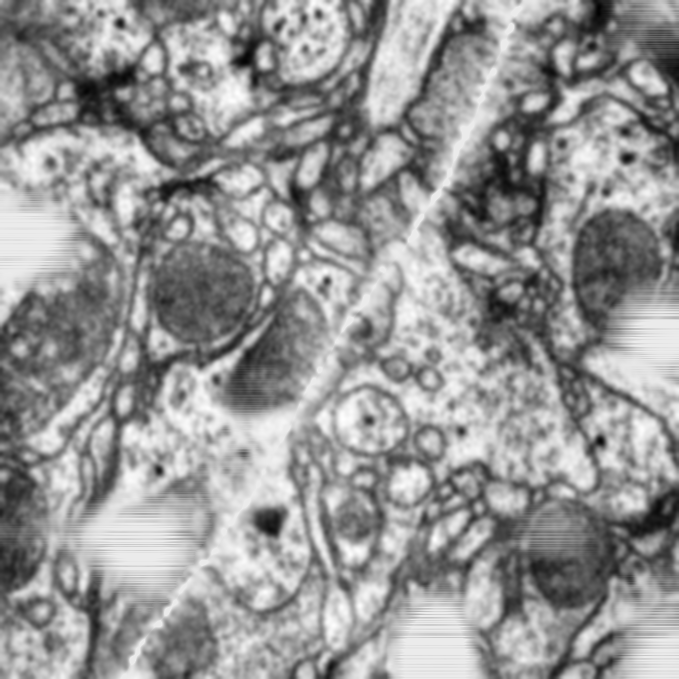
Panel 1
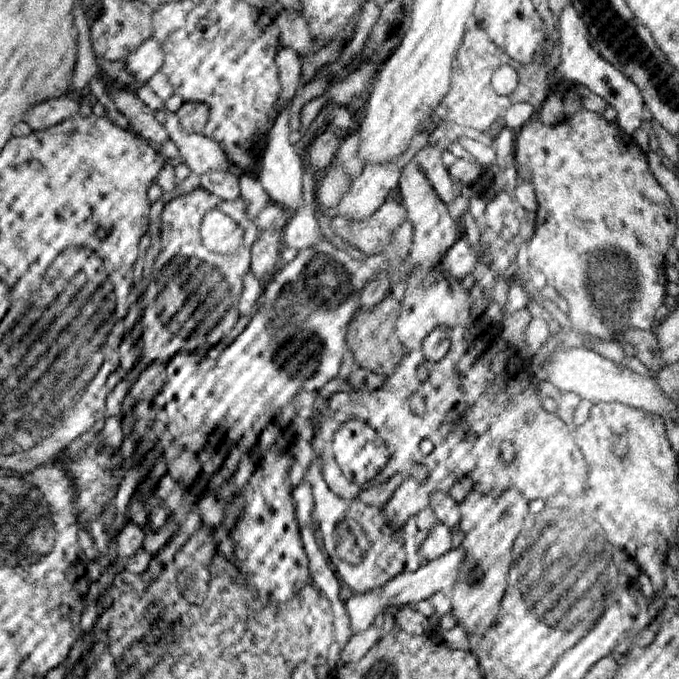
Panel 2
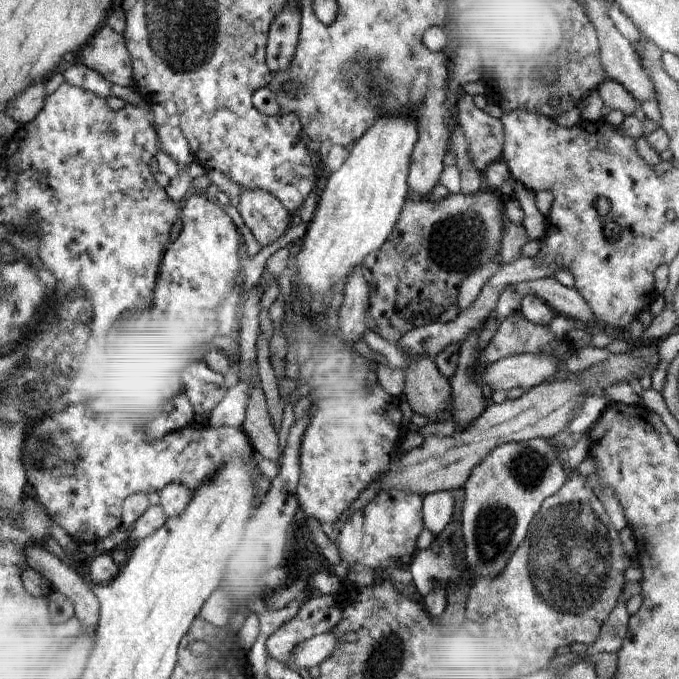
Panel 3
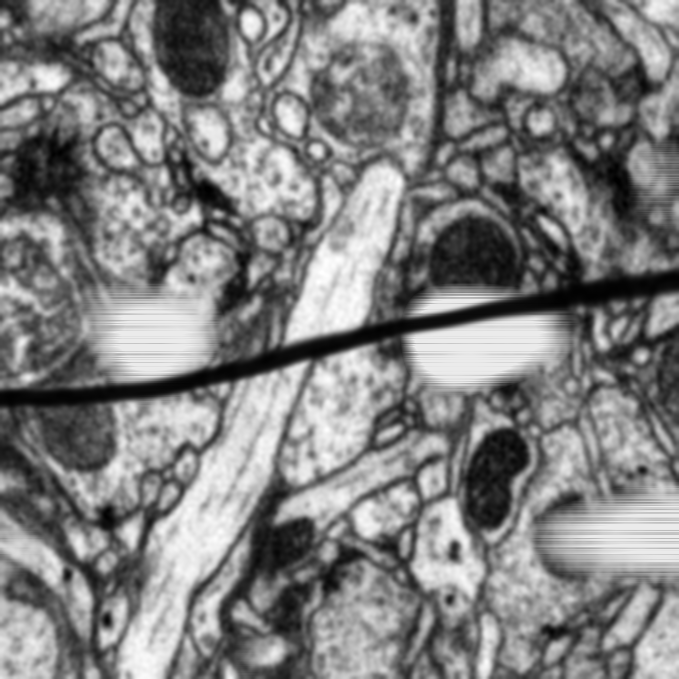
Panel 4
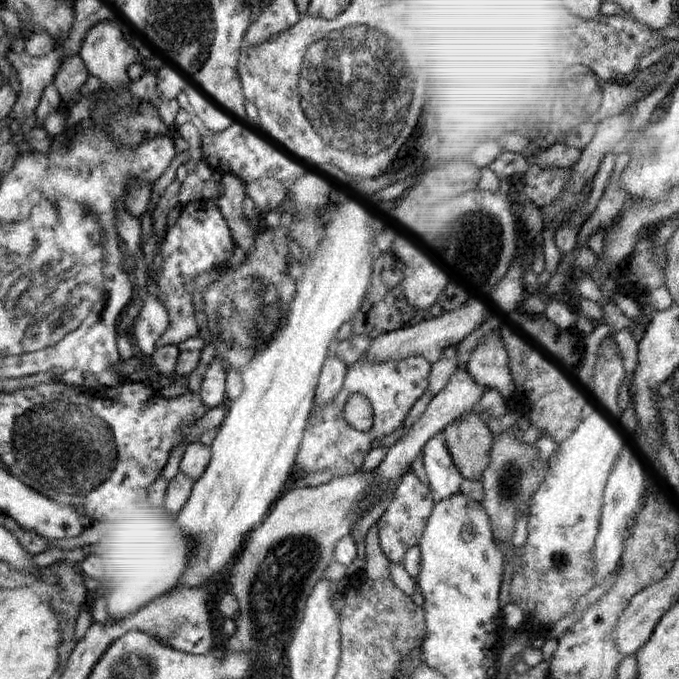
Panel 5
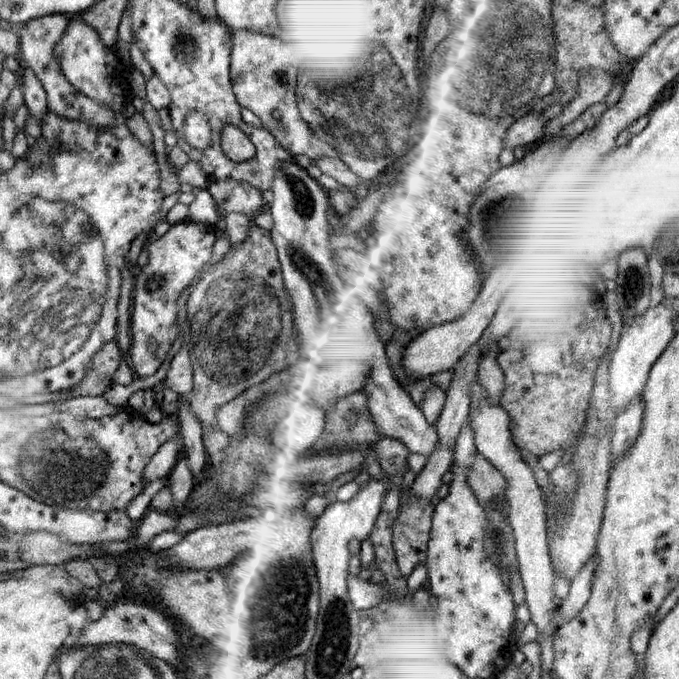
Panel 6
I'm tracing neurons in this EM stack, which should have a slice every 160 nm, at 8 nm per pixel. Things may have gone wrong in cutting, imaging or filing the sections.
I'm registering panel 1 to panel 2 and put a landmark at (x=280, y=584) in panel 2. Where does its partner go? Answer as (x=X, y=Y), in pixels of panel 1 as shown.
(x=275, y=569)

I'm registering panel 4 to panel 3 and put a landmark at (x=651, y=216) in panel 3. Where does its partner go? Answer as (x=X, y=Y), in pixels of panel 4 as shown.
(x=656, y=265)

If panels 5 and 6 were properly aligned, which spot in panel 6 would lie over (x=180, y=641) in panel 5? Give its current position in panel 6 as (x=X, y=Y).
(x=169, y=654)

